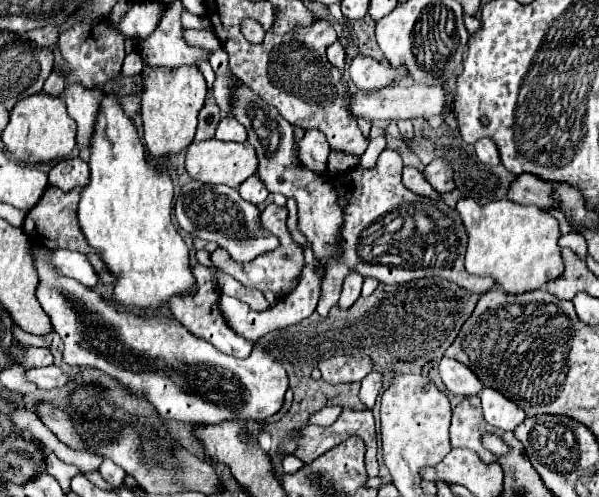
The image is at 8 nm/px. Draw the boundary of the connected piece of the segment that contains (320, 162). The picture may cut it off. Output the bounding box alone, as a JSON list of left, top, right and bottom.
[298,131,330,175]

